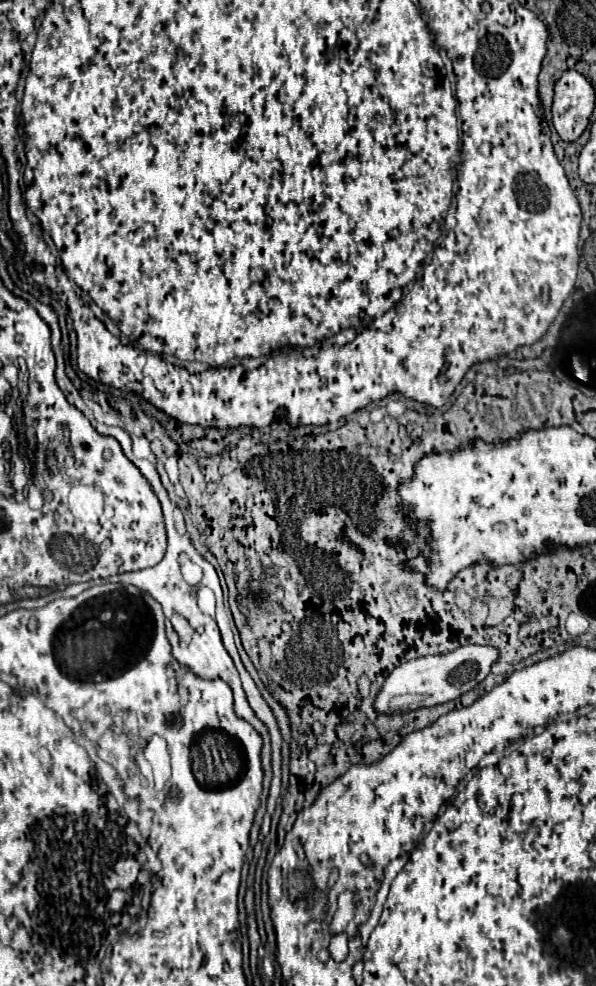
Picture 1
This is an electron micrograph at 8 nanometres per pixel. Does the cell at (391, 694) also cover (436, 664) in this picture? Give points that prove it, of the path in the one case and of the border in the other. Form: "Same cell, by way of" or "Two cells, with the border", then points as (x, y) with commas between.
Same cell, by way of (411, 670)

